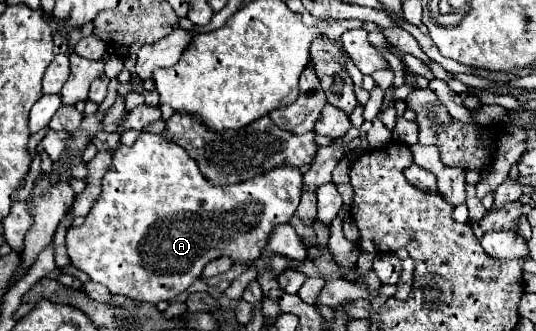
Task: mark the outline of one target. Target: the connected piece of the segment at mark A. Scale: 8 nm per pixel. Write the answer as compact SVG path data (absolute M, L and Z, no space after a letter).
M141 133L139 139L131 145L131 147L125 147L121 145L115 155L113 155L113 165L109 167L109 171L105 173L103 177L103 191L99 195L99 199L95 201L95 205L91 207L89 215L87 215L87 221L79 227L71 227L67 231L67 253L69 253L69 259L71 259L71 265L81 269L83 273L87 273L91 277L91 281L95 283L101 283L105 285L113 295L125 295L125 297L131 297L135 301L145 301L145 303L159 303L159 301L171 301L175 299L177 295L181 295L195 279L199 279L199 275L203 273L205 265L217 257L231 257L235 263L249 263L253 259L259 259L261 257L261 249L265 247L267 243L267 237L273 229L273 225L279 225L279 223L289 223L291 215L297 211L297 205L301 201L301 191L303 191L303 175L299 169L295 169L293 165L281 165L281 167L275 167L263 175L257 175L245 183L237 183L237 185L213 185L209 183L195 159L191 159L179 145L173 145L165 139L161 139L159 135L153 135L153 133Z

